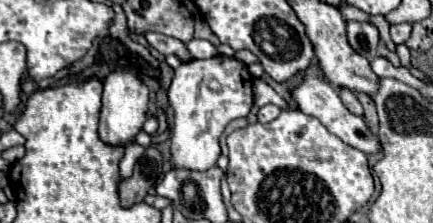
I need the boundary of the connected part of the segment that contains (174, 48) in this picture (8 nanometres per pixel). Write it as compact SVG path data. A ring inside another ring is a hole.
M144 32L144 38L148 40L148 44L152 48L156 48L160 54L168 56L168 54L176 54L180 56L182 62L190 60L190 54L188 50L184 48L182 42L176 42L176 38L170 38L170 36L162 36L162 34L156 34L156 32Z

